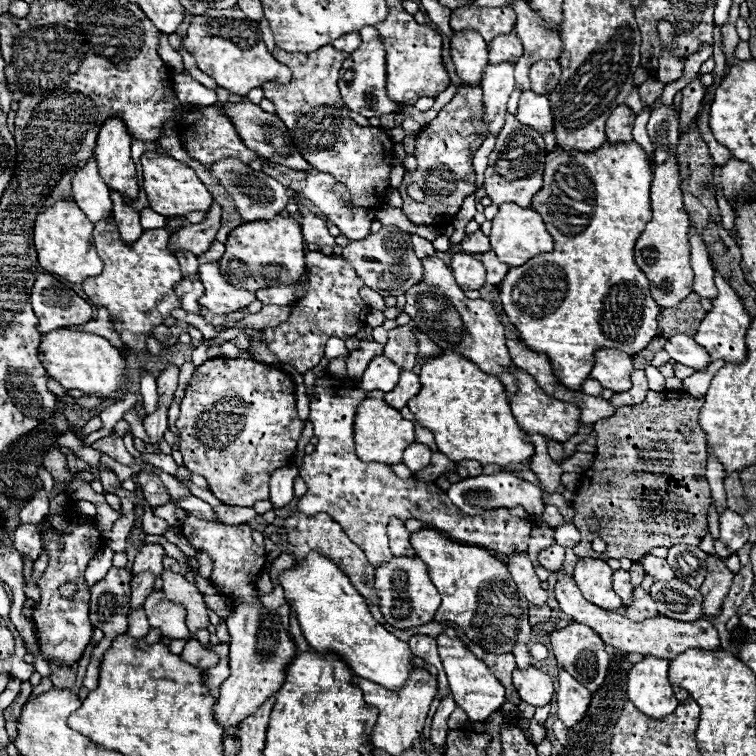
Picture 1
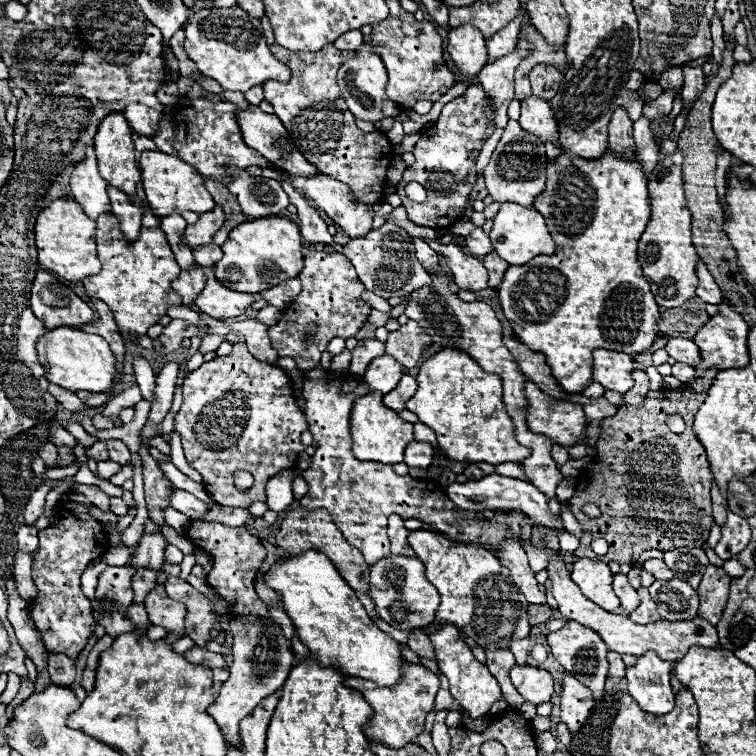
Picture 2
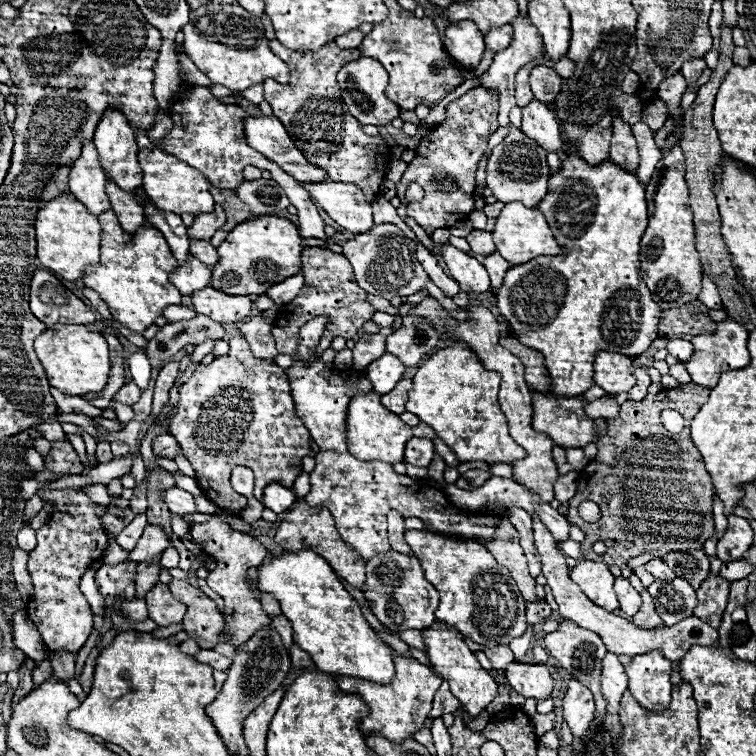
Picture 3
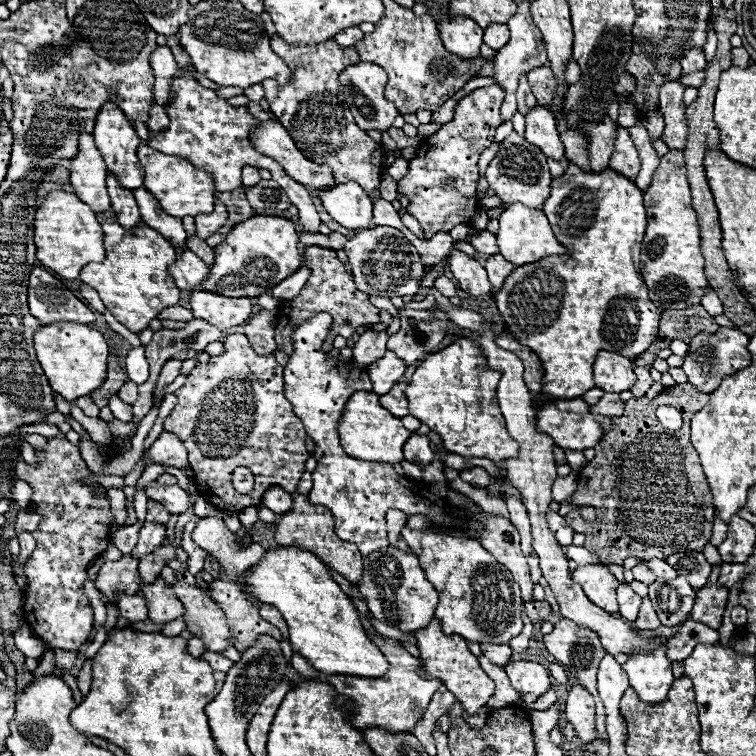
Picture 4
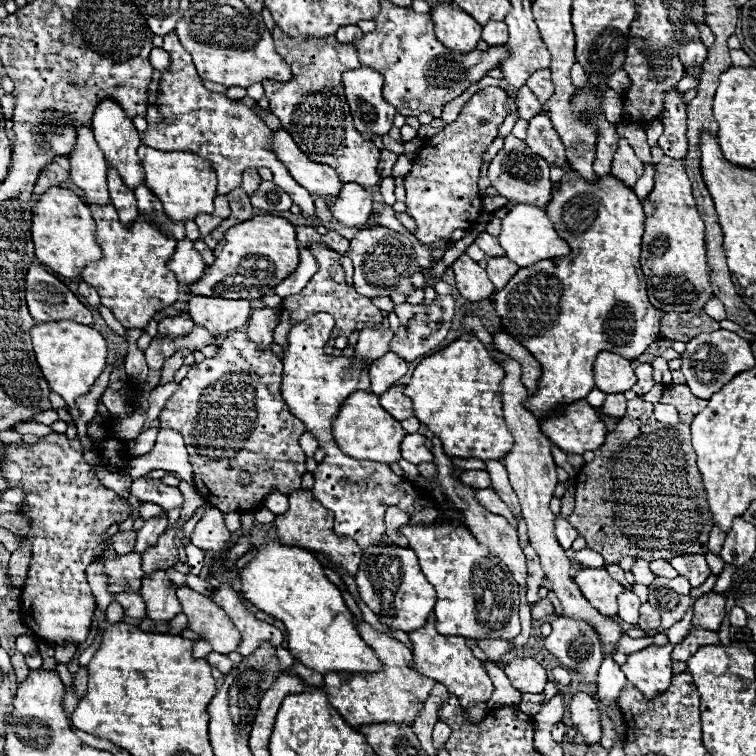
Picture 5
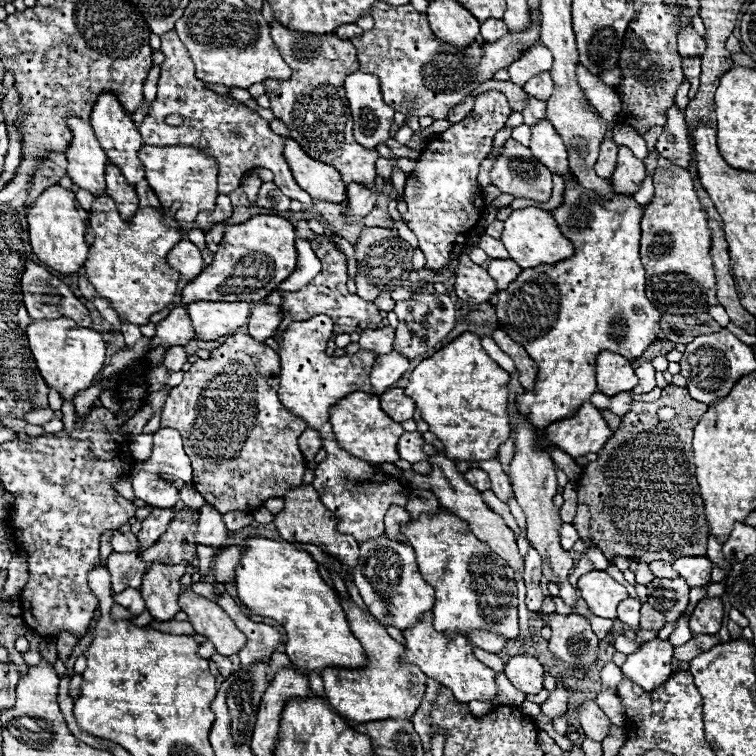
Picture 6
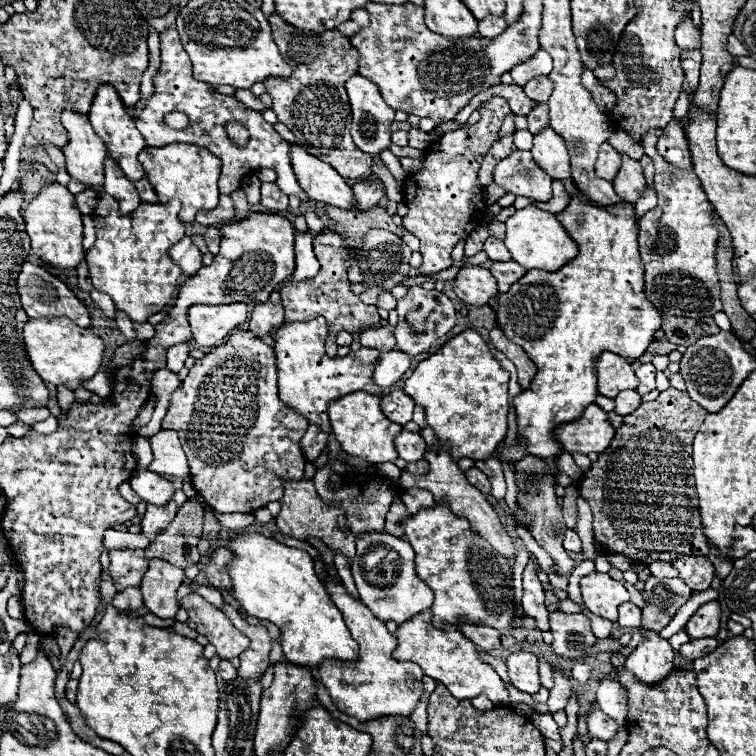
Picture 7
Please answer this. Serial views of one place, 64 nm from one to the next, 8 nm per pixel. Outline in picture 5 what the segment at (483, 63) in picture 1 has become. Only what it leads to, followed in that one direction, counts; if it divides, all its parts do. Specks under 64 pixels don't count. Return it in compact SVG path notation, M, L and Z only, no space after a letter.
M436 4L430 14L436 26L436 36L446 48L460 54L476 50L482 36L482 26L476 20L468 18L468 14L456 10L452 4Z

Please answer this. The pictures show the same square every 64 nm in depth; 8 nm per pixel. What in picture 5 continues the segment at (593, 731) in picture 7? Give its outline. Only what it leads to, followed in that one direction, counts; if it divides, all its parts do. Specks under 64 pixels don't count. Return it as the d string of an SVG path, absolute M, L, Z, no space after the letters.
M576 692L570 700L568 712L570 712L570 720L574 722L582 740L586 744L596 744L600 740L602 732L600 732L600 712L596 708L594 698L588 696L586 692Z

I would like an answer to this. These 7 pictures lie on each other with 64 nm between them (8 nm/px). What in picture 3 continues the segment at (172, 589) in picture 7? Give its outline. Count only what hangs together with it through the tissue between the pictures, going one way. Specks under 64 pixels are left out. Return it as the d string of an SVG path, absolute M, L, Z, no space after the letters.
M158 582L148 594L146 594L146 604L148 604L148 614L158 626L172 626L172 624L182 624L182 618L186 614L186 606L172 598L168 594L168 586Z

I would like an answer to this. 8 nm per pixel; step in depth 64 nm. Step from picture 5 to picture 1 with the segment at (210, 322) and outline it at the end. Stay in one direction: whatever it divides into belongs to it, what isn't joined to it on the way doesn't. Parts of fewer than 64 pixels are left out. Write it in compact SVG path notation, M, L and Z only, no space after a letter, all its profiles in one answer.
M206 262L200 264L200 282L204 284L206 292L200 298L200 304L208 308L212 314L230 314L246 308L256 300L254 292L234 288L226 282L226 278L220 274L218 262Z

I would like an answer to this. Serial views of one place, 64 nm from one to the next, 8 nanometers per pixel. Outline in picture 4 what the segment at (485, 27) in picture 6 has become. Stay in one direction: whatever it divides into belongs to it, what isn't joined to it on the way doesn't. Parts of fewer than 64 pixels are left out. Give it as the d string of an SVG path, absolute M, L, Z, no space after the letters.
M488 26L488 30L484 30L484 44L488 44L494 50L504 48L508 40L510 40L508 26Z

